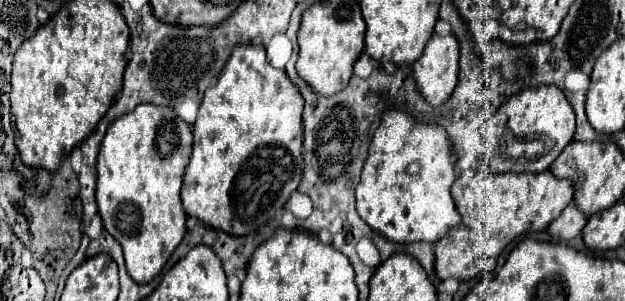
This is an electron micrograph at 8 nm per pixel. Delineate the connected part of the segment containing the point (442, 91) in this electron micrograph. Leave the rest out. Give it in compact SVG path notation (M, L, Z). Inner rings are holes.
M433 35L423 55L413 63L417 89L433 107L445 103L459 81L459 41L449 35Z

